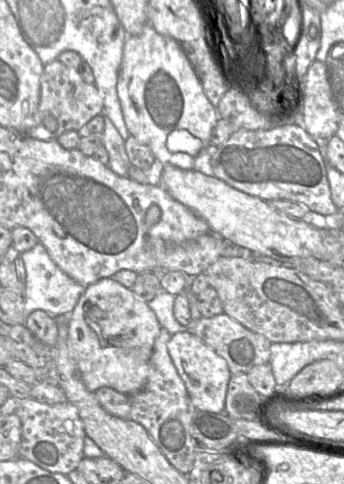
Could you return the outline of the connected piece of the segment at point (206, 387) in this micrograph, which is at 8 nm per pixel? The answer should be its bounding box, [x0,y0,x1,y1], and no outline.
[167,331,231,414]

